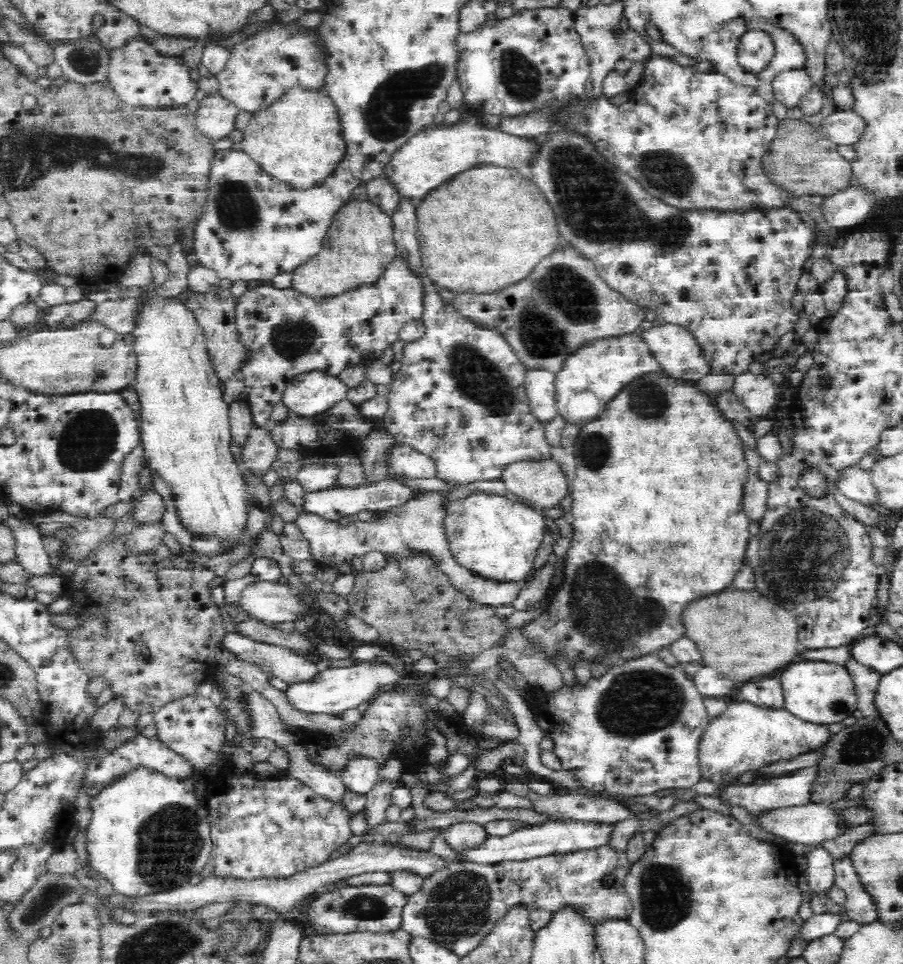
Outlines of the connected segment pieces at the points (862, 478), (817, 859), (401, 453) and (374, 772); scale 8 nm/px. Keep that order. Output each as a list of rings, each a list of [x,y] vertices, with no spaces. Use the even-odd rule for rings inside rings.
[[[858,465],[841,473],[836,488],[849,500],[860,502],[865,506],[880,503],[880,496],[872,483],[870,472],[859,468]]]
[[[820,845],[812,847],[807,854],[804,875],[811,896],[827,896],[828,890],[835,885],[832,855]]]
[[[407,445],[396,446],[389,455],[389,468],[390,479],[437,477],[432,459]]]
[[[354,758],[340,776],[350,793],[366,795],[380,779],[378,769],[376,761],[371,758]]]

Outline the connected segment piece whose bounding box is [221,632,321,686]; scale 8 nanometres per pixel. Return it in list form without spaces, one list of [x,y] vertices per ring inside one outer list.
[[[237,632],[223,634],[221,645],[242,661],[256,664],[264,674],[276,676],[289,686],[314,680],[321,667],[280,645],[256,642]]]

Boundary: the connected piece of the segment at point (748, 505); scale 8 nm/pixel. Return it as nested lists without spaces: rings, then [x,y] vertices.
[[[748,469],[748,480],[743,487],[743,510],[750,522],[760,522],[767,508],[768,482],[757,472]]]

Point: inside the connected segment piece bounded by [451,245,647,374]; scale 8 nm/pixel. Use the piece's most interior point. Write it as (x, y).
(564, 304)

